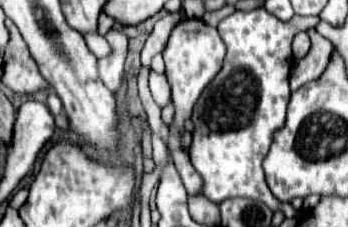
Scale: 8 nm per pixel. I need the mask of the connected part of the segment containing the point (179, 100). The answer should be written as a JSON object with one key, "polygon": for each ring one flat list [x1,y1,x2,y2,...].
{"polygon":[[183,20,179,22,171,36,169,36,169,42,163,50,163,58,165,58,165,76,167,76,167,82,171,86,171,100,175,104,175,120,173,120,173,126,169,128,169,152,171,152,171,158,183,178,183,184,187,188,189,194,199,194,201,192,201,176,193,170,191,166,191,160,189,160,189,154,185,152,183,148,183,132,185,132,185,120,191,116,193,112,193,106,197,102,197,98,201,96,201,92,205,90,205,86,209,86,209,82,219,74,221,70,221,62,223,62,223,56,225,56,225,44,219,36,219,32,211,26,207,26,205,22,201,20]]}

